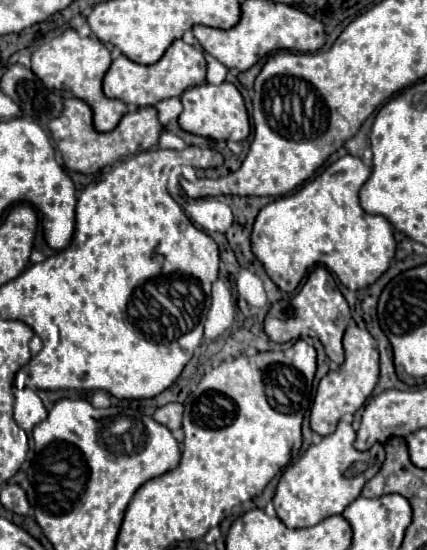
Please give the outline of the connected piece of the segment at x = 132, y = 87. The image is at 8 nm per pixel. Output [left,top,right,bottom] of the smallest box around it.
[102,39,206,107]

